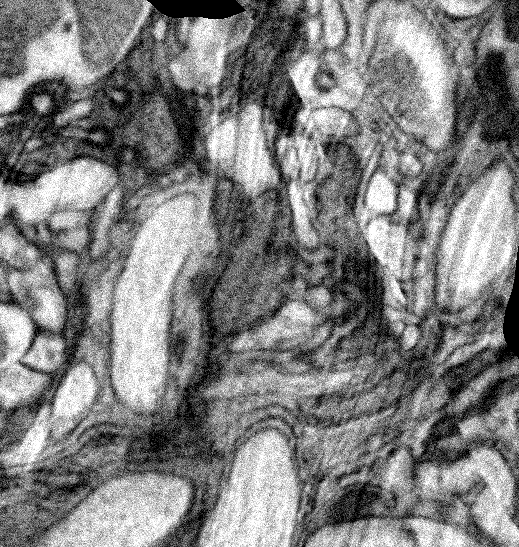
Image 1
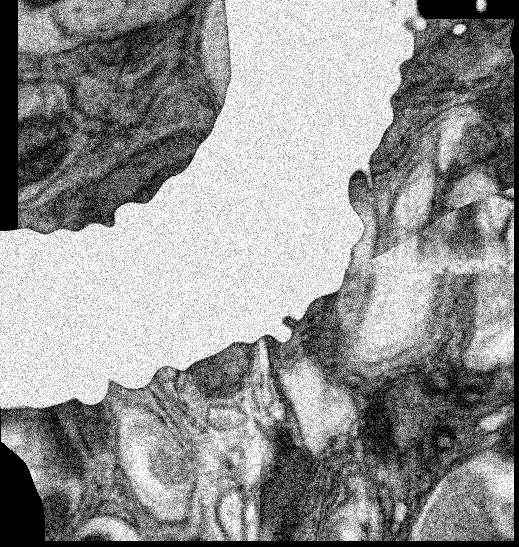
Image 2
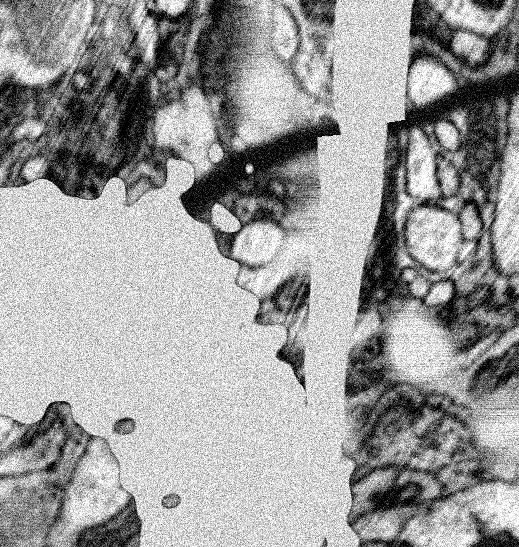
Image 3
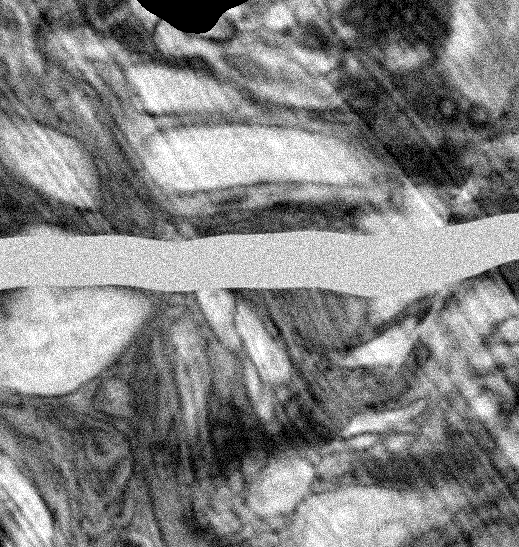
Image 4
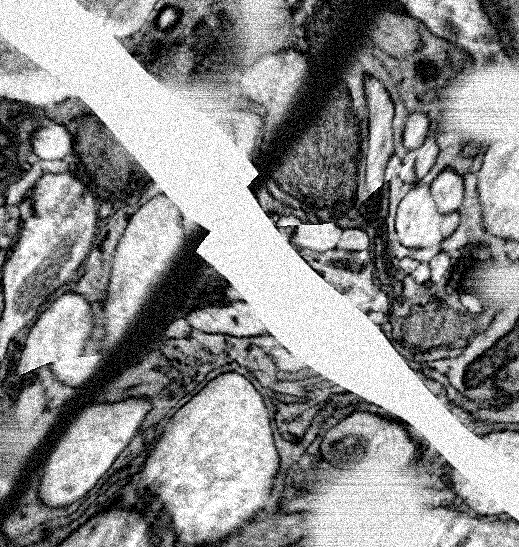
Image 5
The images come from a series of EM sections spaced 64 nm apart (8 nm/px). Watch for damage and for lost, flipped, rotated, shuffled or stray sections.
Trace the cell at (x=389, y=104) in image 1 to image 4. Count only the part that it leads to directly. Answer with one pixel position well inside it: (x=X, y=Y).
(x=486, y=406)

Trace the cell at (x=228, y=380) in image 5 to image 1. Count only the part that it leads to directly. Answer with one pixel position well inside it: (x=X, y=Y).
(x=249, y=537)

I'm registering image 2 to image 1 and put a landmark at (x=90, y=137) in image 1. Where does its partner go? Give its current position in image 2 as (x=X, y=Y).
(x=478, y=395)

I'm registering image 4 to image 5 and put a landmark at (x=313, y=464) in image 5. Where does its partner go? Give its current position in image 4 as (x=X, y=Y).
(x=77, y=418)

